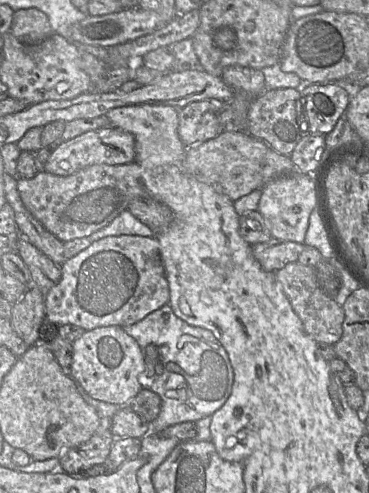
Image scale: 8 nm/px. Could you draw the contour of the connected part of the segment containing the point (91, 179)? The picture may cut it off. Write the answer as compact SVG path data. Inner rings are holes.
M136 162L123 165L96 164L69 176L40 170L33 178L18 178L17 190L29 212L63 243L89 237L106 227L128 205L140 197L149 197Z

